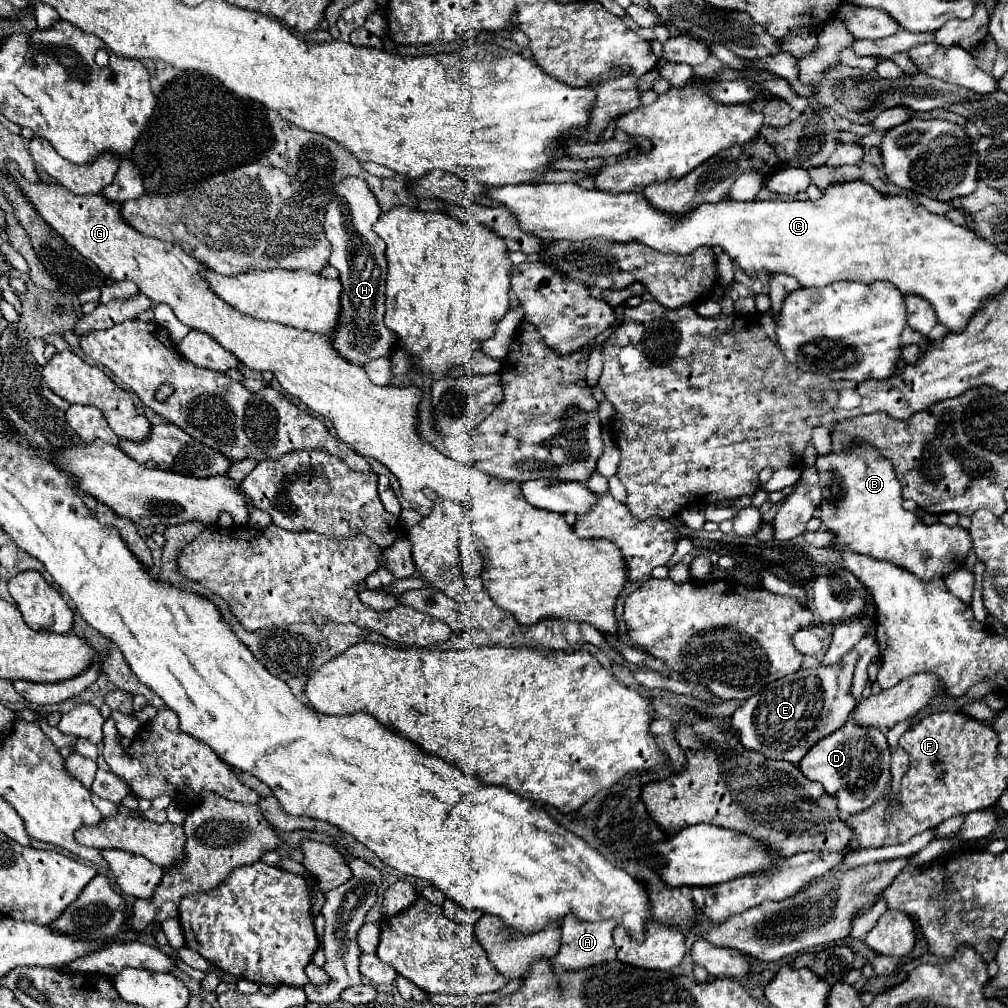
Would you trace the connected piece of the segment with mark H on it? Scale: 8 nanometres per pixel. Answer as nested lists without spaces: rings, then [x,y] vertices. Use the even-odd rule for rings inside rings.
[[[347,178],[337,184],[335,198],[325,210],[325,236],[331,244],[329,264],[339,270],[339,280],[343,284],[341,292],[341,314],[337,320],[337,330],[331,336],[331,346],[345,360],[365,366],[373,358],[389,358],[395,350],[397,336],[385,326],[385,282],[387,282],[387,260],[385,242],[373,232],[381,208],[373,192],[361,178]]]

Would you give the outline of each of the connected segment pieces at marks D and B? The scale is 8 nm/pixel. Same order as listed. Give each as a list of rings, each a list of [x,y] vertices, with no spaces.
[[[847,722],[837,732],[821,738],[801,760],[799,768],[805,778],[823,784],[829,796],[837,798],[837,808],[843,816],[863,812],[871,808],[883,794],[885,786],[891,782],[891,752],[887,738],[881,730],[861,728]]]
[[[863,444],[857,450],[817,456],[817,468],[825,496],[819,518],[833,534],[831,550],[851,550],[887,560],[913,572],[923,582],[931,582],[935,576],[945,578],[963,566],[973,548],[969,532],[941,522],[925,524],[917,514],[903,510],[902,486],[895,478],[893,466],[873,446]]]

